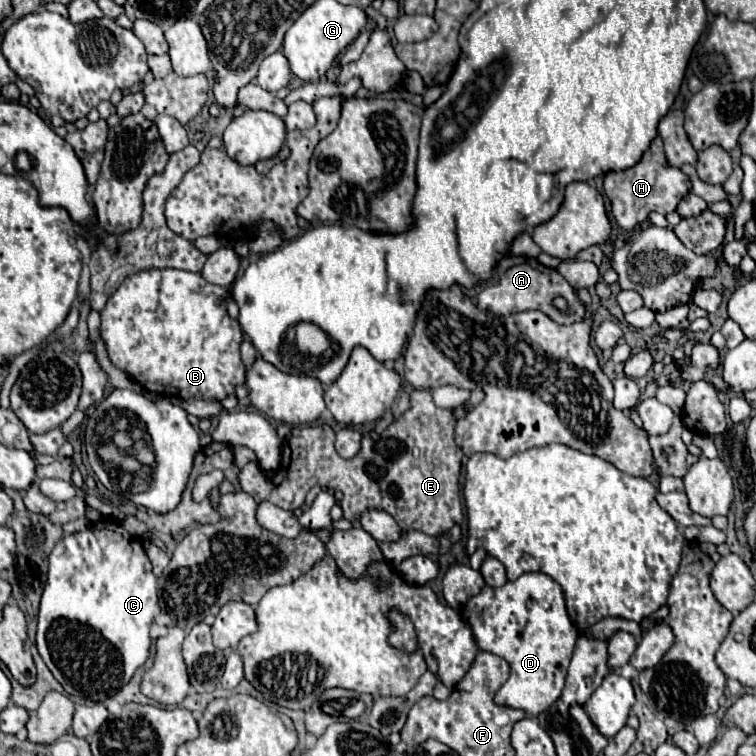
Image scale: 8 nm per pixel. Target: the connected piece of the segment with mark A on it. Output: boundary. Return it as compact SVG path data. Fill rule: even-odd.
M508 254L502 260L496 262L496 276L498 282L492 286L486 286L480 294L478 294L478 308L480 310L492 310L498 316L510 316L516 312L524 312L524 310L540 310L546 316L550 316L554 322L558 324L574 324L574 322L582 322L586 316L586 306L580 302L576 290L552 268L544 268L536 262L536 258L524 258L524 256L514 256ZM554 296L564 296L570 302L570 312L562 314L558 312L550 302Z

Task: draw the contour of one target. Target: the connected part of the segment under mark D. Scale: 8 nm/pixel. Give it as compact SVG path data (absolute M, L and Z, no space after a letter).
M528 572L500 588L484 586L460 614L470 624L478 648L510 664L510 678L494 698L498 706L520 708L530 716L538 716L560 698L578 630L566 612L564 592L558 582L542 572Z

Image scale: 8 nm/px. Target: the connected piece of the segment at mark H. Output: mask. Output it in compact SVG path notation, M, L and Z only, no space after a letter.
M654 138L638 164L620 172L608 172L604 176L604 192L612 202L612 216L622 230L628 232L634 226L646 222L650 212L674 212L680 200L690 192L690 178L680 168L666 168L664 162L666 158L662 150L662 140Z

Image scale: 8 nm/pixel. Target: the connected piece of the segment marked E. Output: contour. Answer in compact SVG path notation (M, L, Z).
M412 390L410 396L420 396L420 406L410 408L394 420L380 436L372 432L362 436L360 452L344 460L334 450L334 430L328 424L292 428L292 436L284 446L288 466L276 474L276 482L264 476L256 462L242 468L240 486L256 502L268 500L284 510L296 510L304 504L308 490L314 484L340 488L344 494L340 506L344 518L354 522L362 510L384 510L392 514L402 532L418 530L428 536L440 536L454 524L464 520L460 502L460 472L462 450L454 442L456 418L452 410L438 408L430 390Z

